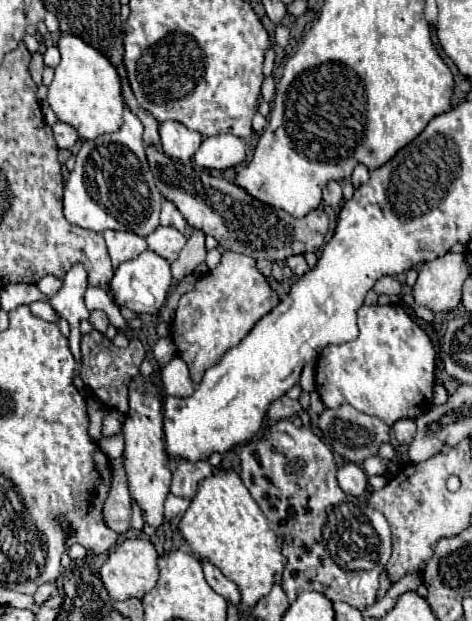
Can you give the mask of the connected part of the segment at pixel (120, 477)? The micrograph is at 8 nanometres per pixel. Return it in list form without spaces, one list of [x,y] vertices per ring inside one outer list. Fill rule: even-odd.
[[[123,456],[113,460],[113,486],[103,508],[105,522],[111,530],[125,530],[125,522],[131,522],[131,496],[127,488],[127,472],[123,466]]]

